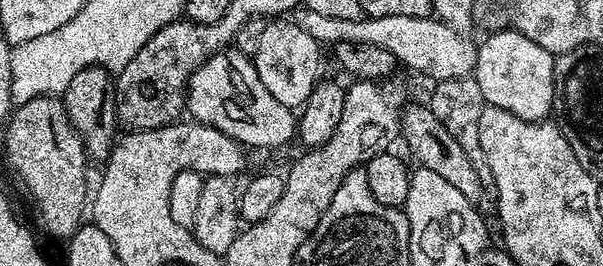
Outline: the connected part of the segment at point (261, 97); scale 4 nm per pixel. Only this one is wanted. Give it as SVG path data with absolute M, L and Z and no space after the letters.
M234 46L213 53L191 73L185 85L185 108L195 115L192 117L198 123L221 130L248 149L279 148L297 136L296 113L265 90L265 82L261 82L257 74L254 59Z

